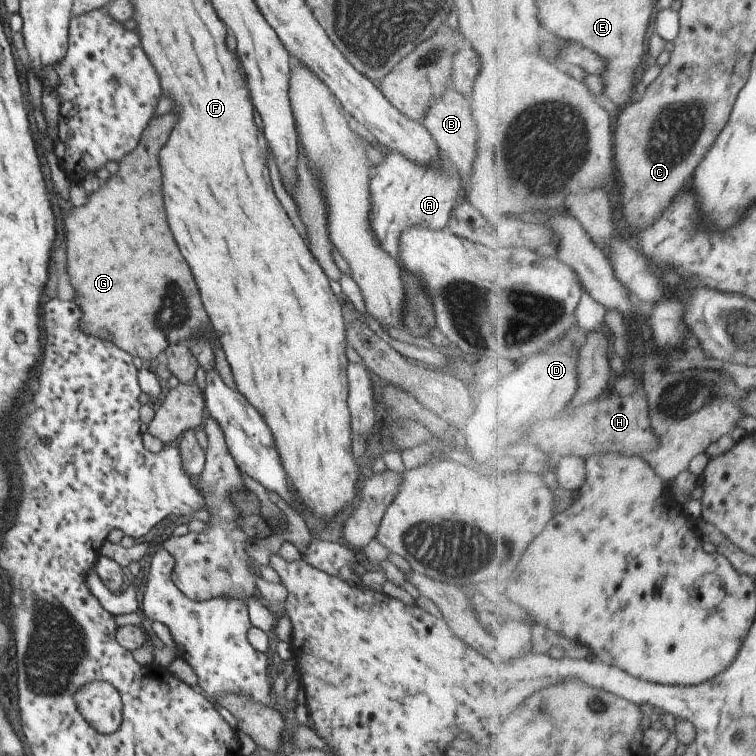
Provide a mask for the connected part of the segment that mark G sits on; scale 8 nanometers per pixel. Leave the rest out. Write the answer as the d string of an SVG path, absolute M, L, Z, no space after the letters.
M167 112L163 116L157 116L149 122L149 126L144 128L141 133L140 141L136 147L126 154L118 163L119 171L112 175L106 181L105 186L97 189L94 193L88 195L86 204L80 207L73 207L65 218L65 240L67 240L67 274L69 274L69 282L73 286L72 301L78 306L82 312L79 328L94 337L101 337L102 339L109 339L110 343L122 348L126 353L132 357L138 356L140 359L160 359L166 346L171 346L173 343L187 342L190 335L194 334L199 327L207 324L205 318L205 310L201 310L201 298L197 298L197 286L193 284L193 274L189 274L189 268L185 264L185 260L181 258L173 236L169 234L169 226L165 222L165 210L163 210L163 198L161 198L161 174L159 174L159 166L157 166L157 154L163 146L163 142L167 142L169 132L173 130L177 122L177 112Z

